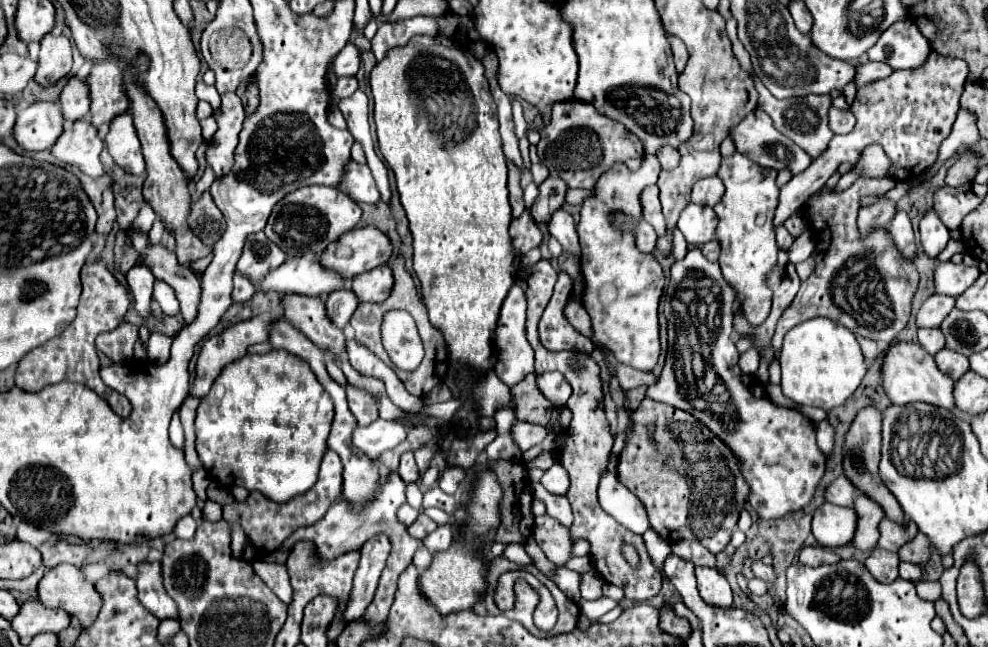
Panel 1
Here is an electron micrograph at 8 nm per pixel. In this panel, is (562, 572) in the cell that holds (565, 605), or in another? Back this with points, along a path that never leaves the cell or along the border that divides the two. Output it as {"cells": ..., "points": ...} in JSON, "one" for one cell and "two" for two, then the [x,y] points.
{"cells":"two","points":[[552,578],[554,583],[569,599],[573,600],[574,603],[578,603]]}

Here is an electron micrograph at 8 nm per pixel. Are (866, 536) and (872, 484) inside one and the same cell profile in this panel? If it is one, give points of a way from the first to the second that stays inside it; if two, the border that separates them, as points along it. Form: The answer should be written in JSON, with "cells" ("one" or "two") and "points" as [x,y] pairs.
{"cells":"two","points":[[858,492],[866,493],[869,497],[872,497],[874,500],[877,500],[879,502],[879,505],[881,505],[881,507],[884,509],[886,518]]}

